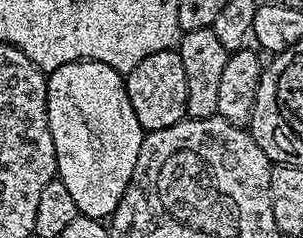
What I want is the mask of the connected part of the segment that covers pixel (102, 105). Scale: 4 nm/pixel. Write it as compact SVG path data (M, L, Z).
M67 63L48 74L45 110L55 143L57 177L75 199L78 214L112 218L127 191L145 138L127 95L125 77L107 63Z

